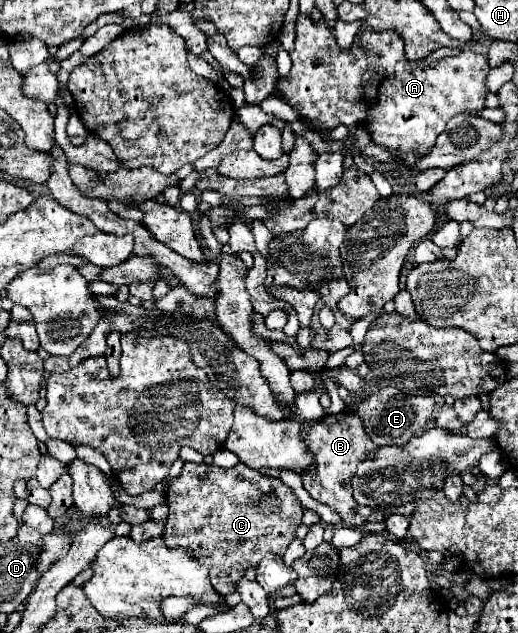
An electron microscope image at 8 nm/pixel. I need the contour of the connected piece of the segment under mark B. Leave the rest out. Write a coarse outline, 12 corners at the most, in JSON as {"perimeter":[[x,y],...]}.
{"perimeter":[[325,415],[311,427],[315,465],[301,475],[315,501],[343,525],[367,517],[351,497],[351,477],[375,457],[359,417]]}

